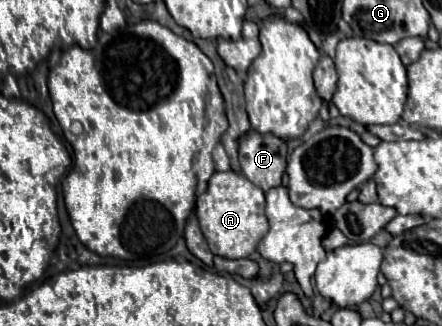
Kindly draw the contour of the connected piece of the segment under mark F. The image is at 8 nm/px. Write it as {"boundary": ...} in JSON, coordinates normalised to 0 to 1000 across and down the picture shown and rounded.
{"boundary":[[[563,402],[545,420],[541,445],[541,500],[550,537],[586,567],[600,592],[604,580],[631,574],[640,555],[645,506],[649,506],[649,445],[618,408],[581,408]]]}

